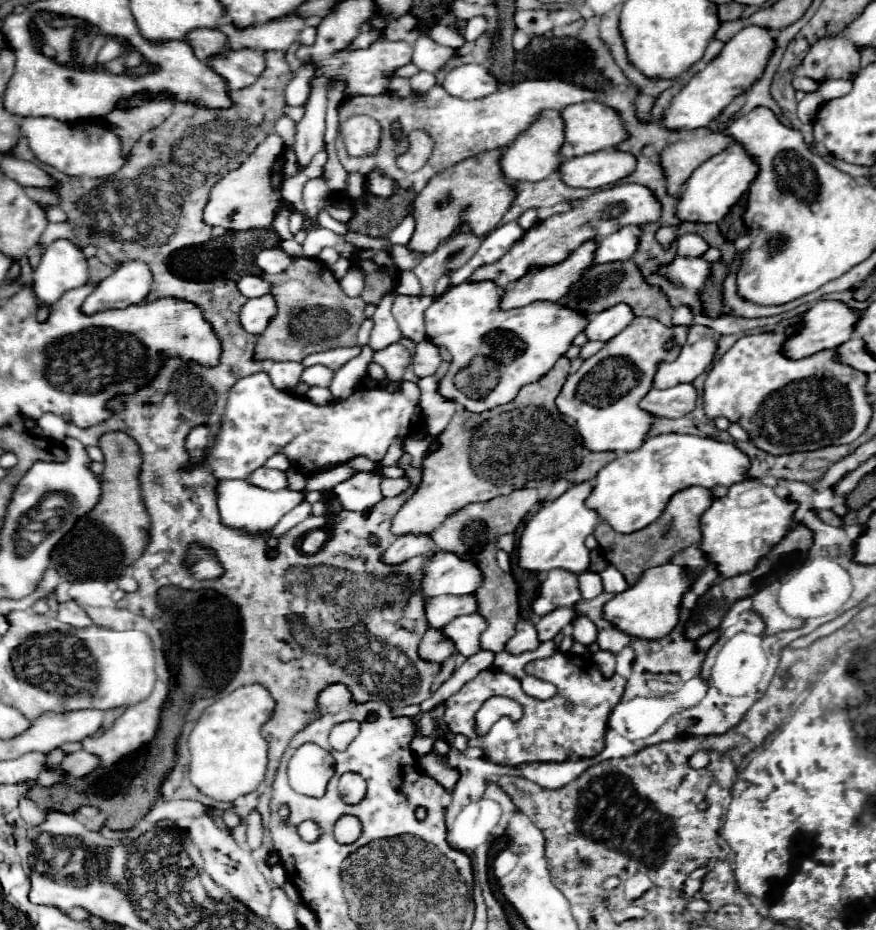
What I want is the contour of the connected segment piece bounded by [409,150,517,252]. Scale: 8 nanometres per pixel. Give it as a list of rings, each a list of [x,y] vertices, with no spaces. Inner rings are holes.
[[[487,150],[487,154],[477,154],[475,158],[467,158],[441,174],[437,174],[425,188],[419,192],[413,214],[417,220],[415,236],[409,242],[409,248],[419,252],[433,252],[441,240],[445,240],[461,222],[469,224],[475,234],[485,236],[491,232],[503,218],[503,214],[513,206],[515,202],[515,186],[513,182],[507,182],[503,174],[499,174],[499,154],[503,150]],[[443,194],[451,194],[451,202],[443,206],[443,210],[435,210],[435,202],[443,198]]]

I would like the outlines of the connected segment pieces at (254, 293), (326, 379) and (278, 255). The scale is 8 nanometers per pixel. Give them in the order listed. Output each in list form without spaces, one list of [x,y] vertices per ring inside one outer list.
[[[261,274],[259,276],[243,276],[239,282],[239,292],[245,296],[245,298],[259,298],[259,296],[265,296],[271,292],[271,286],[267,286],[267,278],[263,278]]]
[[[311,366],[311,368],[303,370],[301,380],[307,382],[309,386],[329,386],[333,380],[333,374],[335,372],[327,366]]]
[[[271,248],[271,250],[261,250],[257,256],[257,266],[267,272],[267,274],[277,274],[283,272],[291,264],[291,256],[285,254],[281,248]]]

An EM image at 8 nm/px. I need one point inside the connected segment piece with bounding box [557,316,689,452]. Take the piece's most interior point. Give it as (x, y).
(603, 396)

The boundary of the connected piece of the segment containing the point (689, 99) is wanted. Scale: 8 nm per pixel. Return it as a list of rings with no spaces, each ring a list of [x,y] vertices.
[[[747,26],[729,42],[725,42],[723,50],[717,58],[713,58],[701,72],[697,72],[671,100],[671,106],[665,116],[665,126],[669,130],[693,130],[711,126],[721,110],[739,94],[745,94],[751,88],[751,82],[763,74],[767,68],[767,58],[771,58],[771,50],[775,50],[777,42],[773,38],[773,30],[767,26]]]

